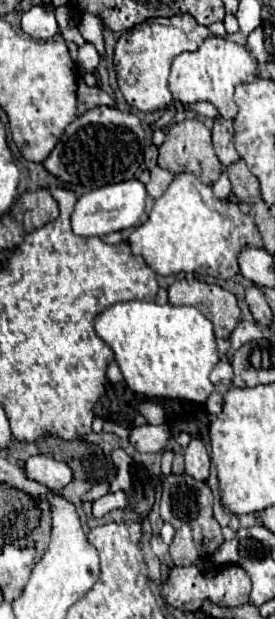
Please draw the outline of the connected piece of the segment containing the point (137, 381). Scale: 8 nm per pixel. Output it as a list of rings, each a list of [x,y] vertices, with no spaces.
[[[152,301],[116,303],[94,319],[96,335],[114,351],[126,385],[146,397],[202,403],[212,393],[210,373],[218,363],[212,323],[196,307],[156,305]]]

